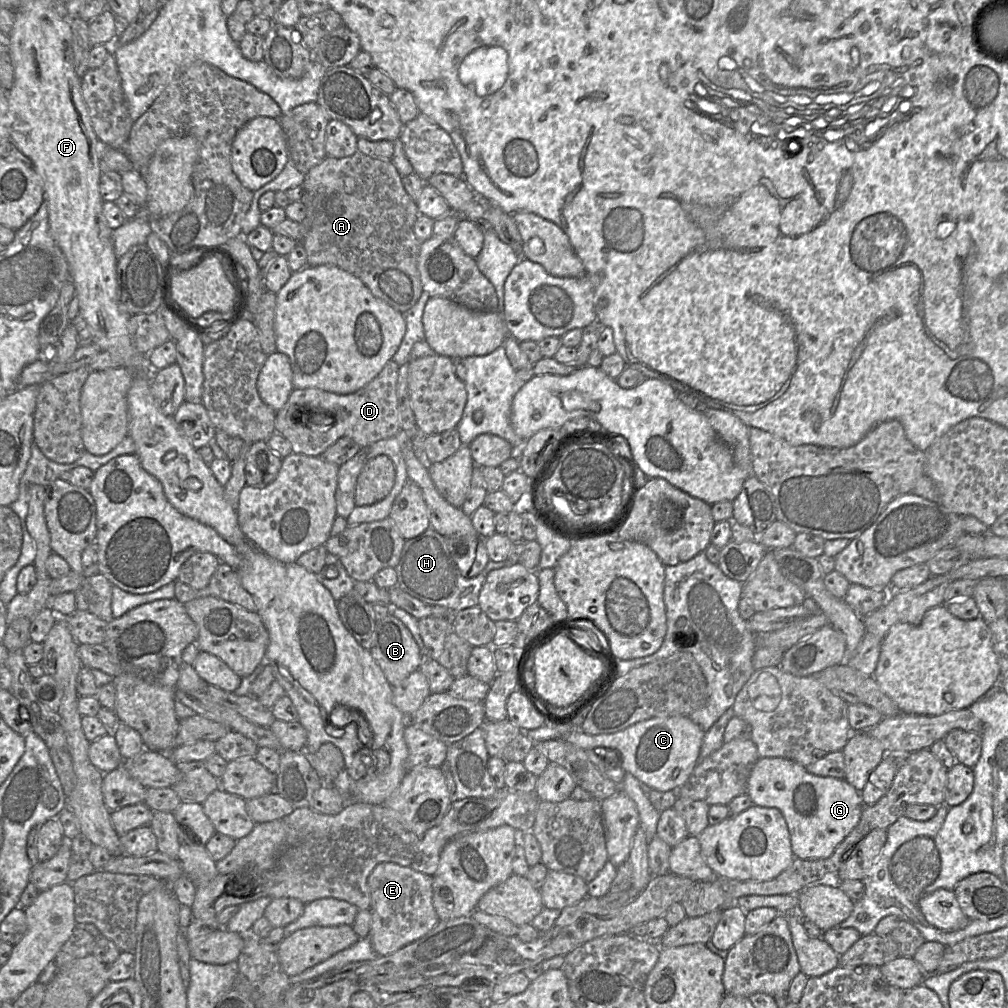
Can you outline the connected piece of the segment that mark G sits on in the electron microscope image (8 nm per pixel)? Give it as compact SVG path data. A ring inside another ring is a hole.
M782 757L758 759L748 777L746 794L749 795L753 805L775 807L781 811L790 833L793 854L800 859L826 859L830 857L836 847L859 823L864 807L861 792L845 779L811 774L803 765Z

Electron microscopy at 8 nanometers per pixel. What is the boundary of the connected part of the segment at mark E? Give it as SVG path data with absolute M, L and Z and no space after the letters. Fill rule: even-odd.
M391 862L378 864L368 877L371 893L372 923L370 938L373 949L381 956L390 955L399 949L413 943L431 931L440 919L433 905L433 875L428 875L409 867L400 866Z

